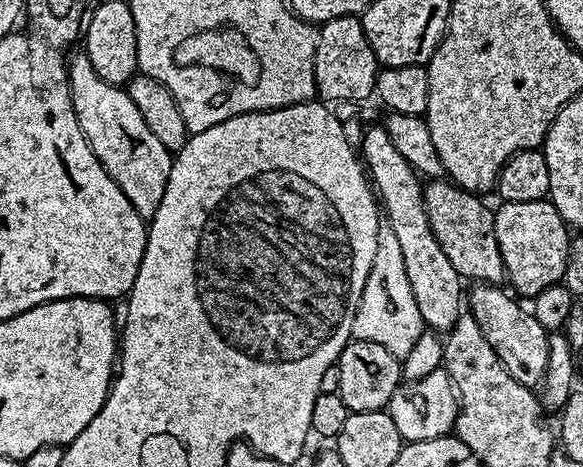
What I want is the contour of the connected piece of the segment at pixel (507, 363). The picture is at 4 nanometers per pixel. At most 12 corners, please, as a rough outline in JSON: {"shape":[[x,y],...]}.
{"shape":[[498,284],[468,312],[520,384],[541,387],[549,333]]}

